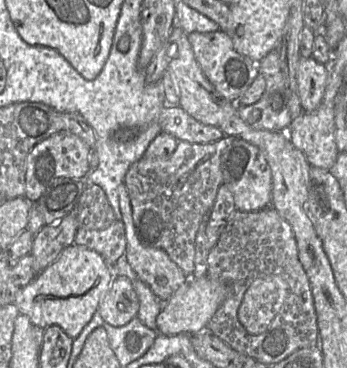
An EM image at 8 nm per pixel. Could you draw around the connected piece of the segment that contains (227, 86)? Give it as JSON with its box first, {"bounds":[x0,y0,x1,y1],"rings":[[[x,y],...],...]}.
{"bounds":[187,29,259,105],"rings":[[[220,29],[207,33],[192,32],[187,34],[187,38],[197,63],[216,92],[224,99],[237,105],[237,100],[244,94],[259,73],[257,63],[236,52],[232,39]]]}

